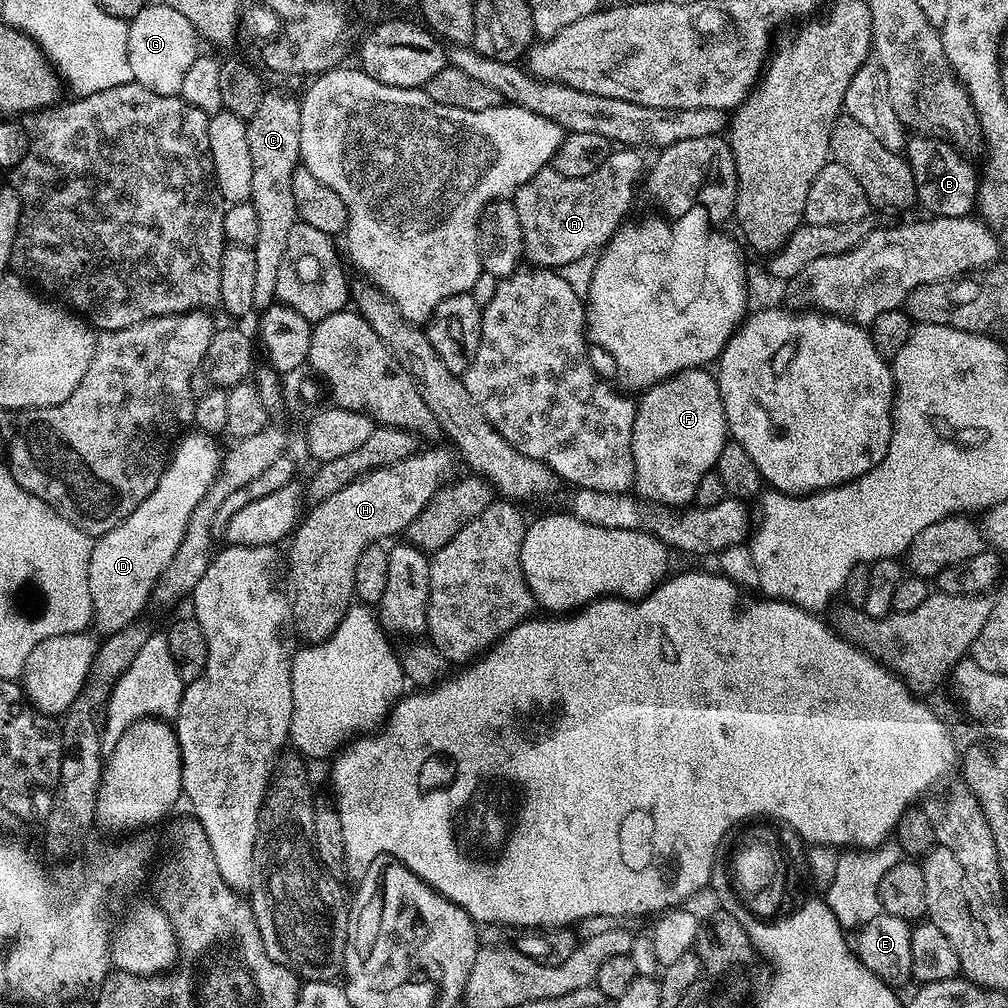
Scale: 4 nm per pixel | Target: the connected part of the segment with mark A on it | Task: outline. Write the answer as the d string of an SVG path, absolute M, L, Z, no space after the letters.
M632 146L617 147L586 178L566 178L549 166L516 191L514 203L522 226L524 256L532 259L529 261L533 265L560 270L567 263L604 248L625 223L636 183L643 172L645 175L646 164L644 168L644 160L636 152L639 151Z

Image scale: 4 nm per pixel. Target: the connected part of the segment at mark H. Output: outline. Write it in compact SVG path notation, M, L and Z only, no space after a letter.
M445 448L423 449L417 455L368 472L307 509L286 548L290 616L294 624L296 620L296 632L304 639L301 641L321 644L344 623L344 613L354 600L354 570L361 553L370 544L384 542L387 536L407 533L422 506L453 475L453 453Z

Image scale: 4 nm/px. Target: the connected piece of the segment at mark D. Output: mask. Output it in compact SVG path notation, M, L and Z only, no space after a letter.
M199 430L181 436L156 489L134 514L93 543L88 584L92 587L94 624L101 628L101 633L122 630L122 626L141 619L140 611L149 607L158 578L170 566L186 534L190 514L222 471L222 448L220 452L216 440L215 435Z

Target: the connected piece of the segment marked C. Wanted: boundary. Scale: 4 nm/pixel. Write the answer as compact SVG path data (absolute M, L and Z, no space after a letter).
M265 91L261 104L258 105L254 118L247 120L246 142L250 142L250 166L254 166L254 182L252 183L251 202L254 210L258 210L258 238L251 245L256 262L256 277L254 281L254 309L263 310L276 300L278 286L278 266L282 262L282 253L286 251L286 238L290 235L290 226L298 223L296 207L294 206L294 190L292 179L294 170L301 163L300 158L300 100L287 96L284 92Z

